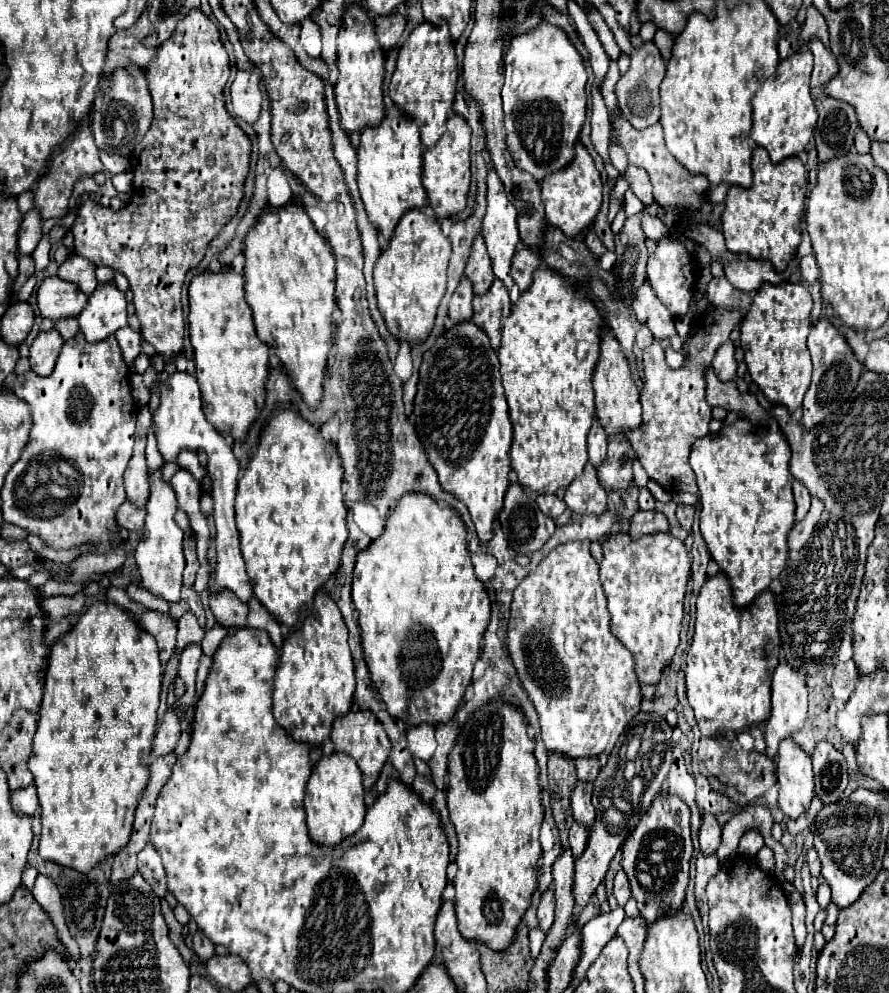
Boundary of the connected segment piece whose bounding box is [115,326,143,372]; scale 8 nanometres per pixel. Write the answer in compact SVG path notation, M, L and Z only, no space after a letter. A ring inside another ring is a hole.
M125 326L125 328L121 328L115 336L117 336L117 342L119 342L121 350L123 350L125 362L129 364L131 372L135 372L135 370L133 370L133 360L135 360L135 356L141 352L141 340L143 340L141 334L139 334L139 332L133 332L129 326Z

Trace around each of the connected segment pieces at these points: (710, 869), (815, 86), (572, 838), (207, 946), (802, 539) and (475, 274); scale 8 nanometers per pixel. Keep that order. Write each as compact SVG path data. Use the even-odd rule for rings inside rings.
M699 854L697 856L697 876L695 876L695 898L697 898L697 908L701 912L701 918L703 918L703 928L705 932L709 934L707 930L707 904L705 904L705 888L707 888L707 882L717 874L717 868L721 868L721 862L715 854L711 856L703 856Z
M811 40L807 48L815 56L815 66L813 66L813 76L811 76L811 90L823 92L825 84L829 84L829 80L833 76L837 76L839 64L833 58L833 54L829 50L825 50L825 46L819 40Z
M573 824L571 830L569 830L569 846L571 846L571 852L573 856L581 856L581 852L585 852L585 844L587 844L587 832L583 826L579 824Z
M197 930L197 932L193 934L193 952L205 962L205 960L209 960L209 956L215 954L213 950L215 950L213 942L211 942L201 930Z
M811 498L811 508L809 508L805 520L797 522L797 524L793 526L793 530L789 532L789 538L787 538L789 552L797 552L797 550L801 550L801 548L807 544L809 536L813 534L817 522L819 522L821 512L823 512L823 504L821 504L817 498Z
M477 236L473 246L471 246L471 254L465 266L465 276L473 282L473 292L475 294L485 294L493 282L493 270L491 270L491 260L489 254L485 250L485 240L483 236Z

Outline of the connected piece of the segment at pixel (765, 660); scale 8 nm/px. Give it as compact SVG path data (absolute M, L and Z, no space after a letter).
M723 572L709 576L697 596L697 616L695 616L695 634L691 648L687 652L685 666L685 684L687 700L695 710L695 718L703 736L723 734L727 730L741 732L753 724L759 724L769 718L771 712L771 676L777 668L777 656L781 648L779 630L777 630L777 608L771 590L759 594L747 608L739 608L731 600L731 584Z

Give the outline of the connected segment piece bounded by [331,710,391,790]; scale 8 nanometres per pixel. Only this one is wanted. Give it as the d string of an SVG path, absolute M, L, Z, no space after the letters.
M349 710L345 716L339 716L333 722L331 742L333 742L337 752L349 754L351 758L357 760L357 766L363 772L363 786L365 786L365 790L371 790L371 786L375 784L375 780L377 780L377 776L379 776L387 756L389 756L389 750L391 750L391 742L387 738L387 732L381 726L381 722L373 716L373 712Z

